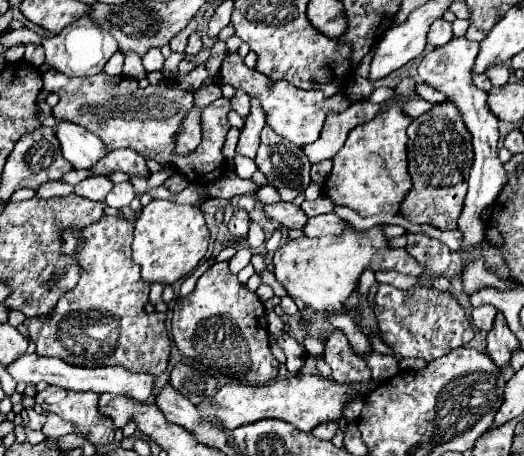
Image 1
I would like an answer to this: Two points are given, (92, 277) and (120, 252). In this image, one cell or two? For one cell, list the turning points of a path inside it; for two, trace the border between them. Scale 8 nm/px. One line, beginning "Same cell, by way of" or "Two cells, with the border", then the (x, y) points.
Same cell, by way of (105, 276)

